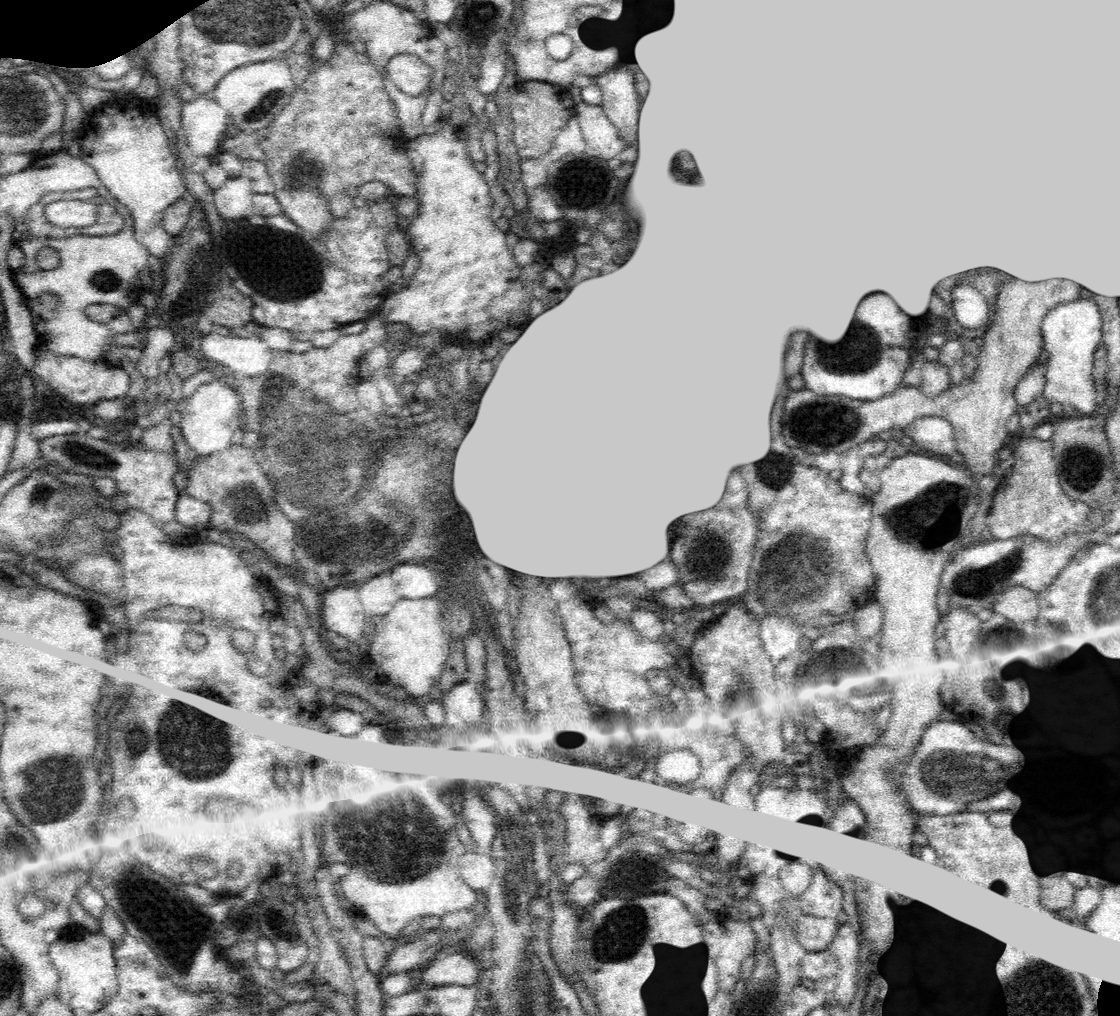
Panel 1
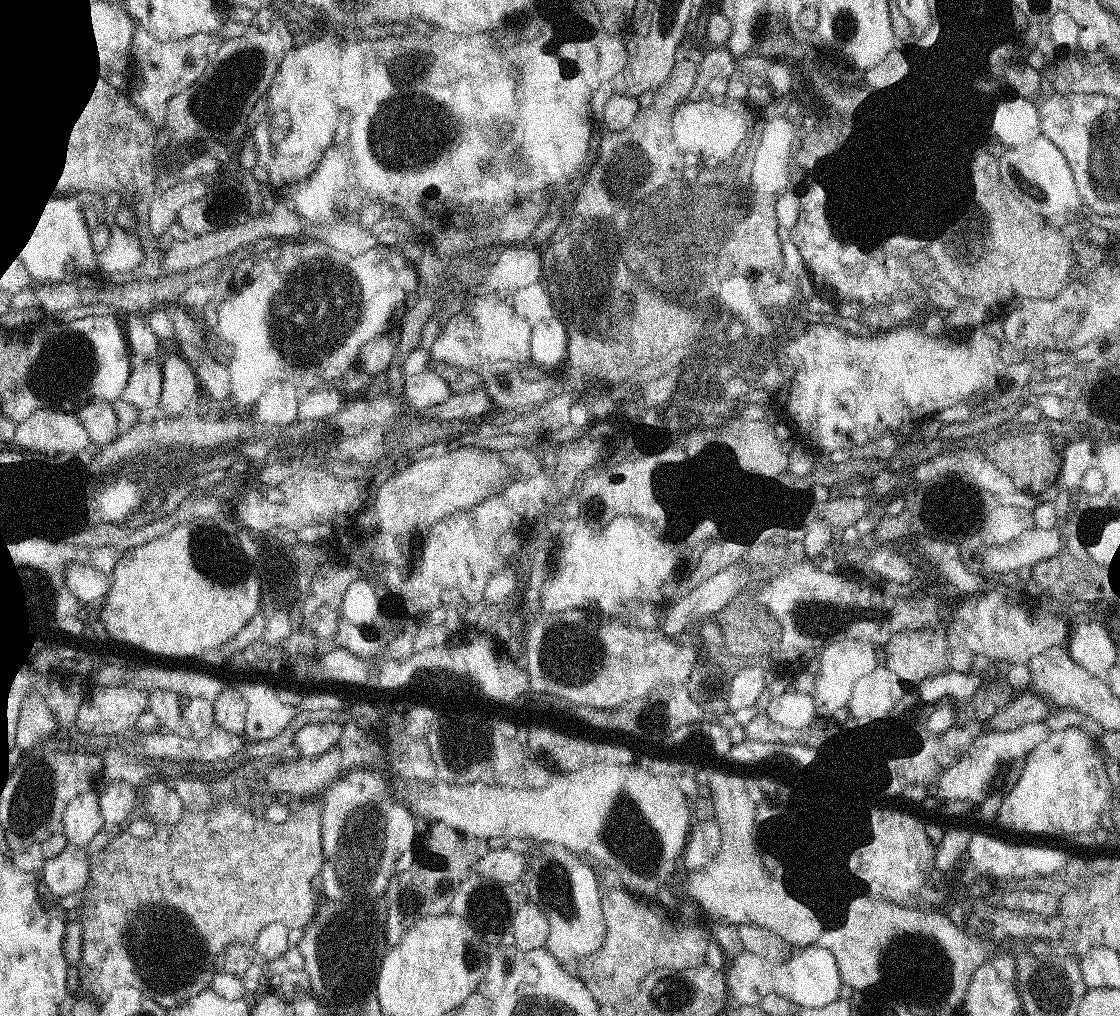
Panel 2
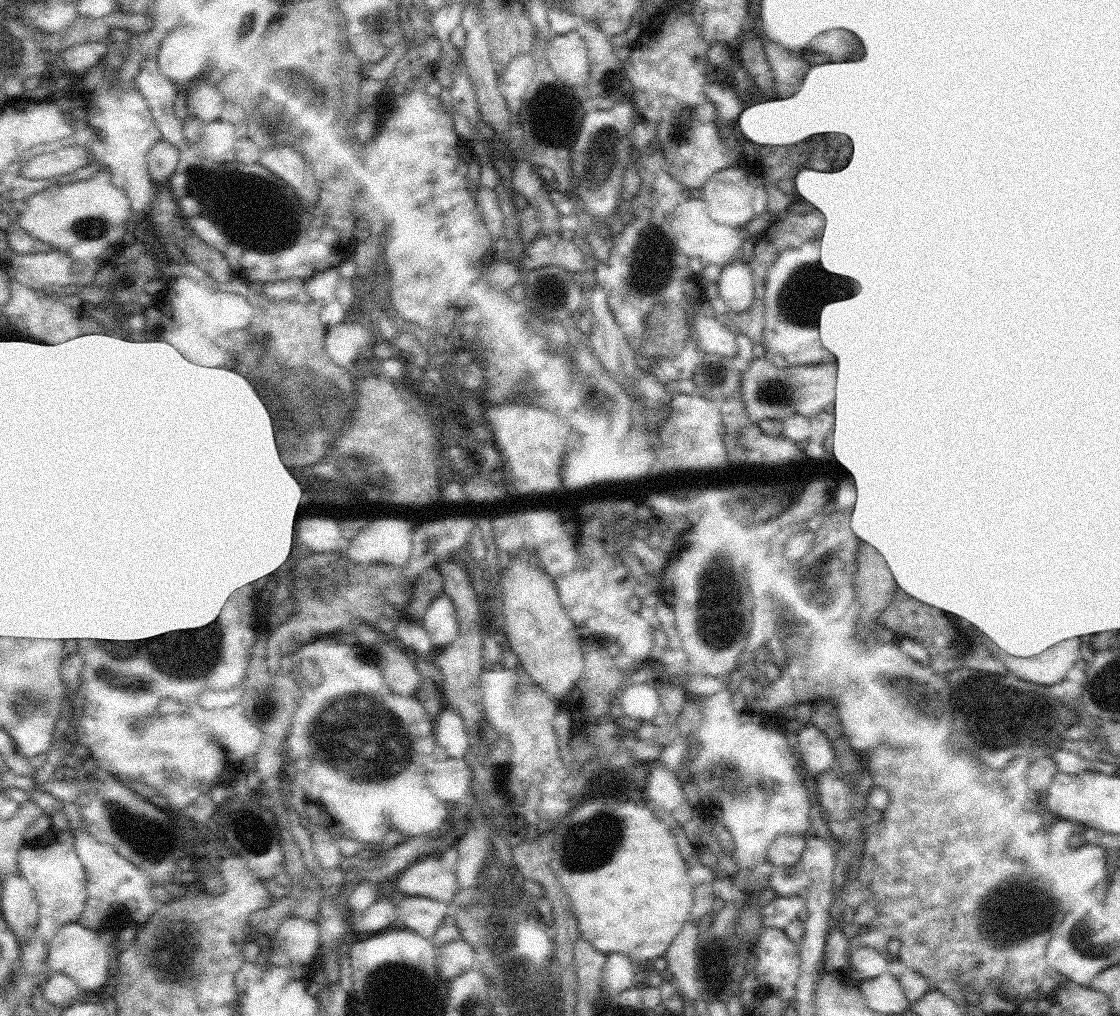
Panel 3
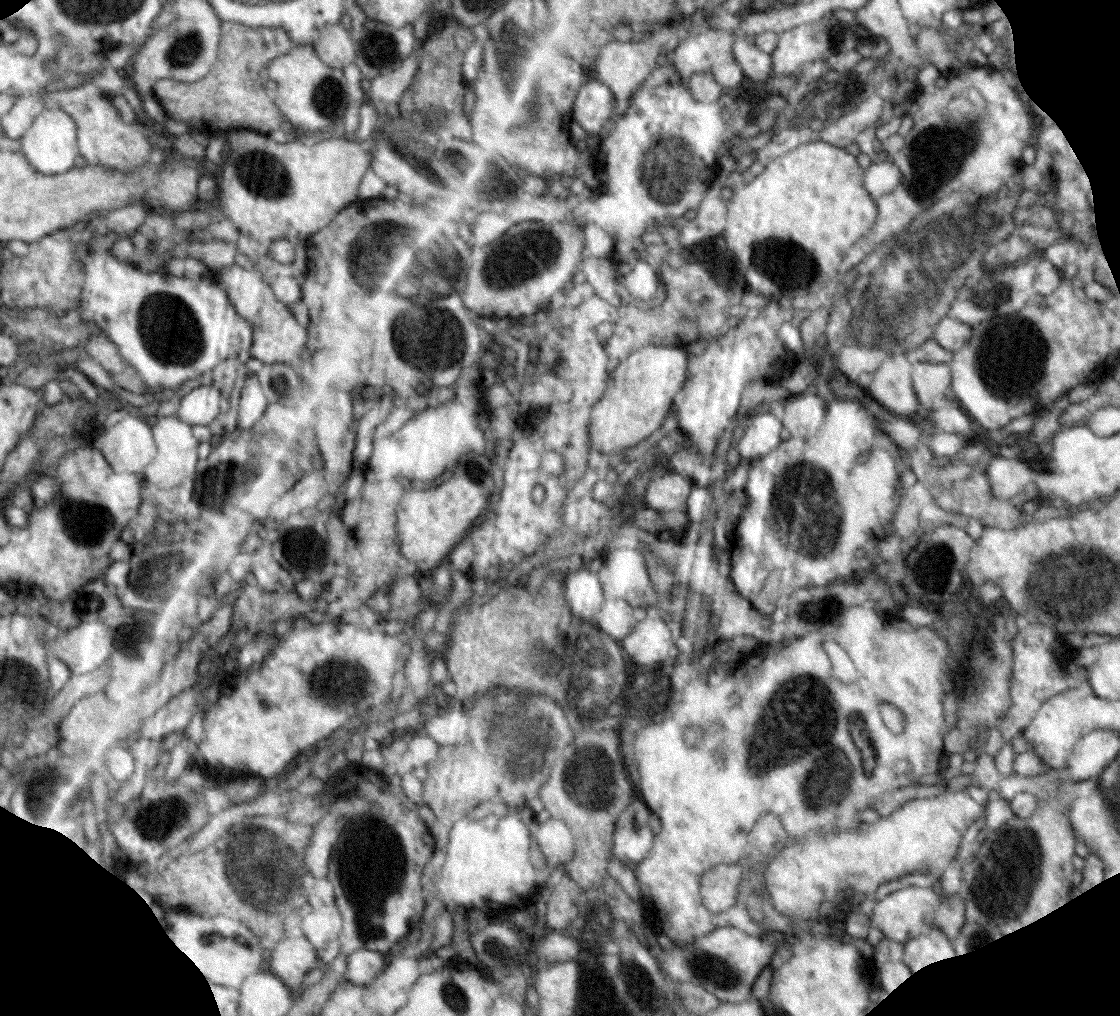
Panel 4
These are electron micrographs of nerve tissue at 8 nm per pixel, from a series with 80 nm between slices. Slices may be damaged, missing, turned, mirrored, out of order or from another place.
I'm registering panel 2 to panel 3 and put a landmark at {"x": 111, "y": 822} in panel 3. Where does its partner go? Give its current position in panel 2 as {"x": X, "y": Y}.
{"x": 236, "y": 63}

